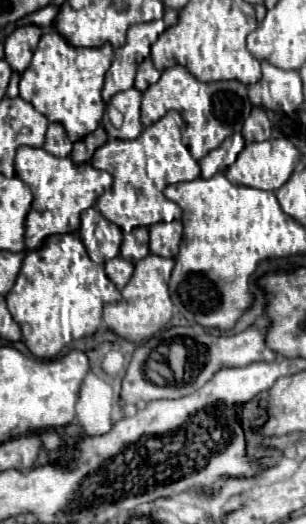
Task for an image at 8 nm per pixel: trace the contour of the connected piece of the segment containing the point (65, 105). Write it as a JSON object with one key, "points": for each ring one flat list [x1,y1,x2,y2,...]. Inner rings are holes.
{"points":[[53,29,45,31,37,45,31,65,21,75,21,99,29,101,49,121,61,123,71,141,79,141,83,139,83,135,95,131,101,123,101,117,107,107,101,91,105,83,105,73,111,67,111,63,113,47,109,43,97,49,71,47]]}

